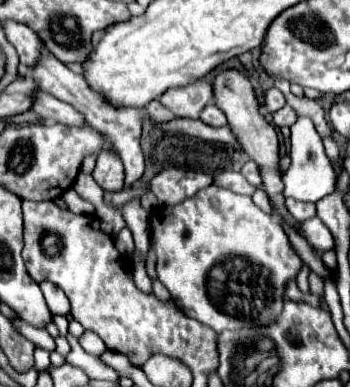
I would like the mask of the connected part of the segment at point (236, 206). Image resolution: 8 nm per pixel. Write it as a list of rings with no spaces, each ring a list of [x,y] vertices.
[[[218,185],[200,189],[194,197],[174,207],[156,207],[150,213],[150,229],[156,249],[158,279],[188,317],[206,323],[216,333],[276,323],[284,307],[286,285],[296,279],[304,265],[296,249],[290,245],[286,231],[272,215],[258,209],[250,197],[232,193]]]

